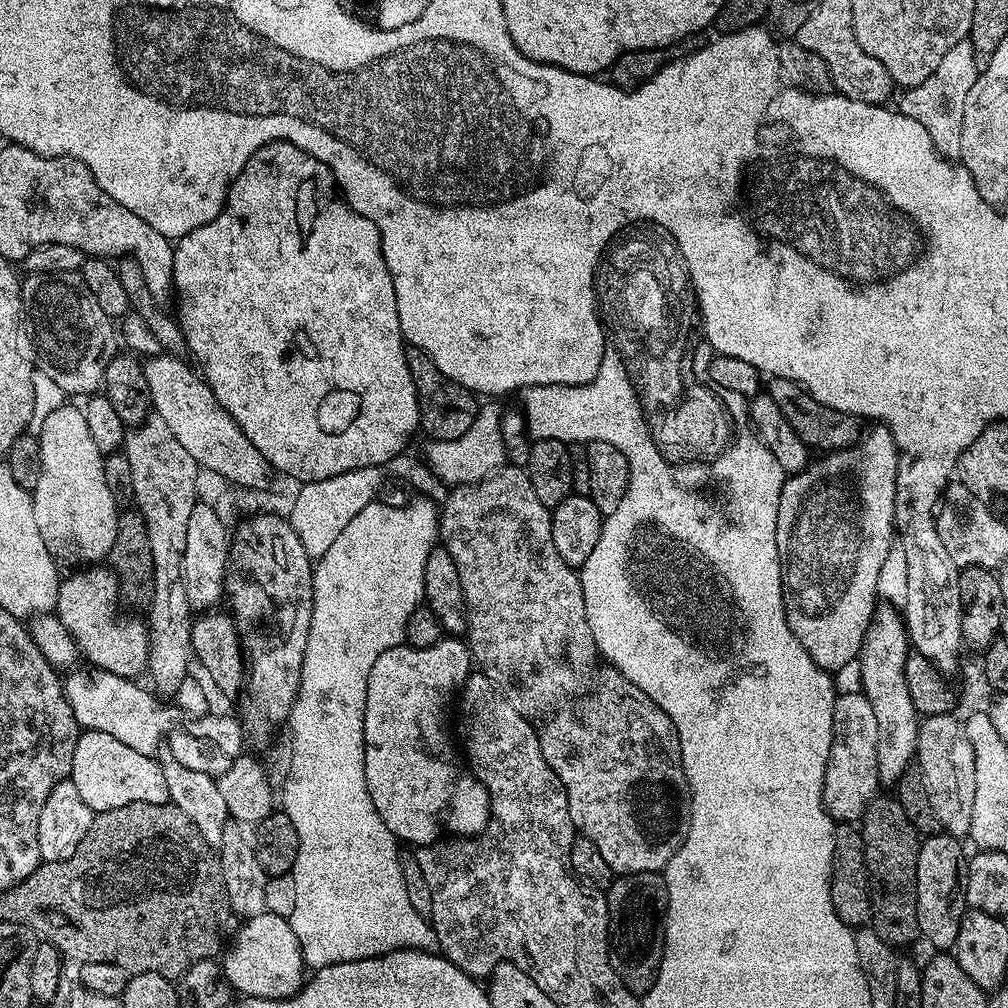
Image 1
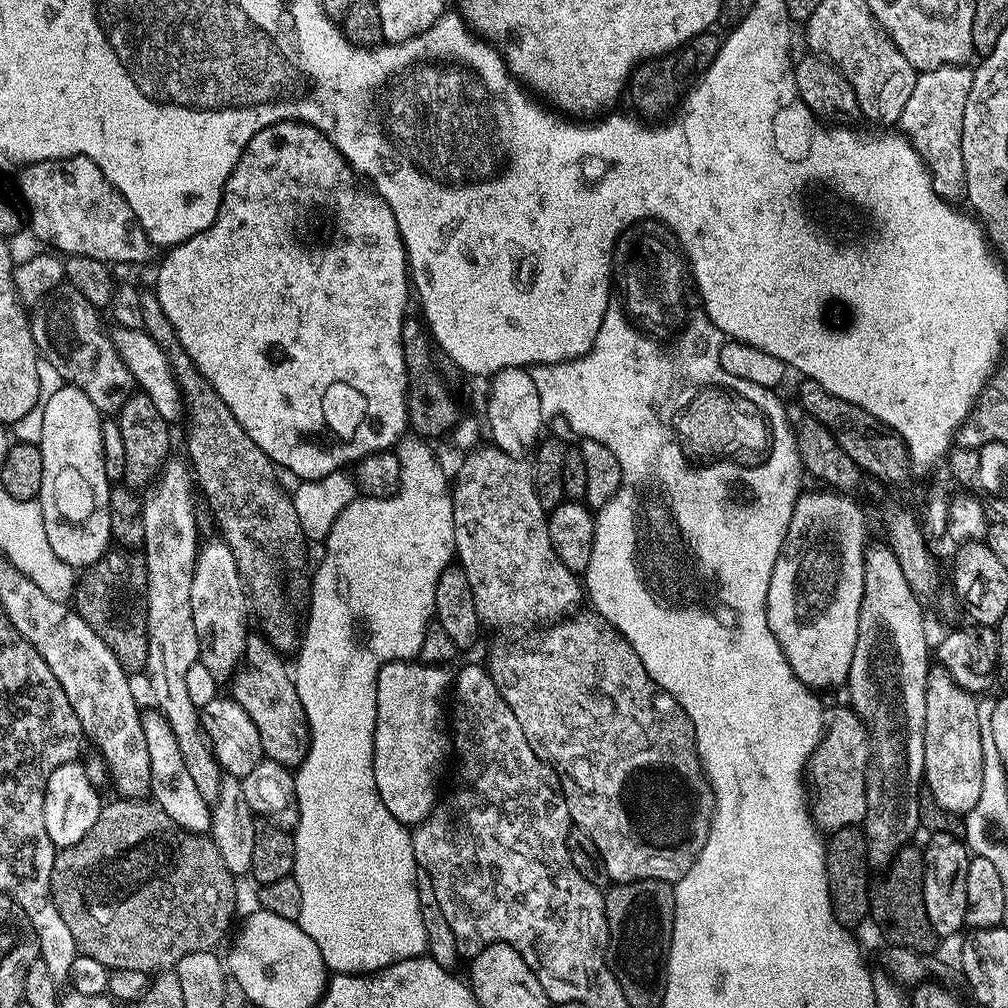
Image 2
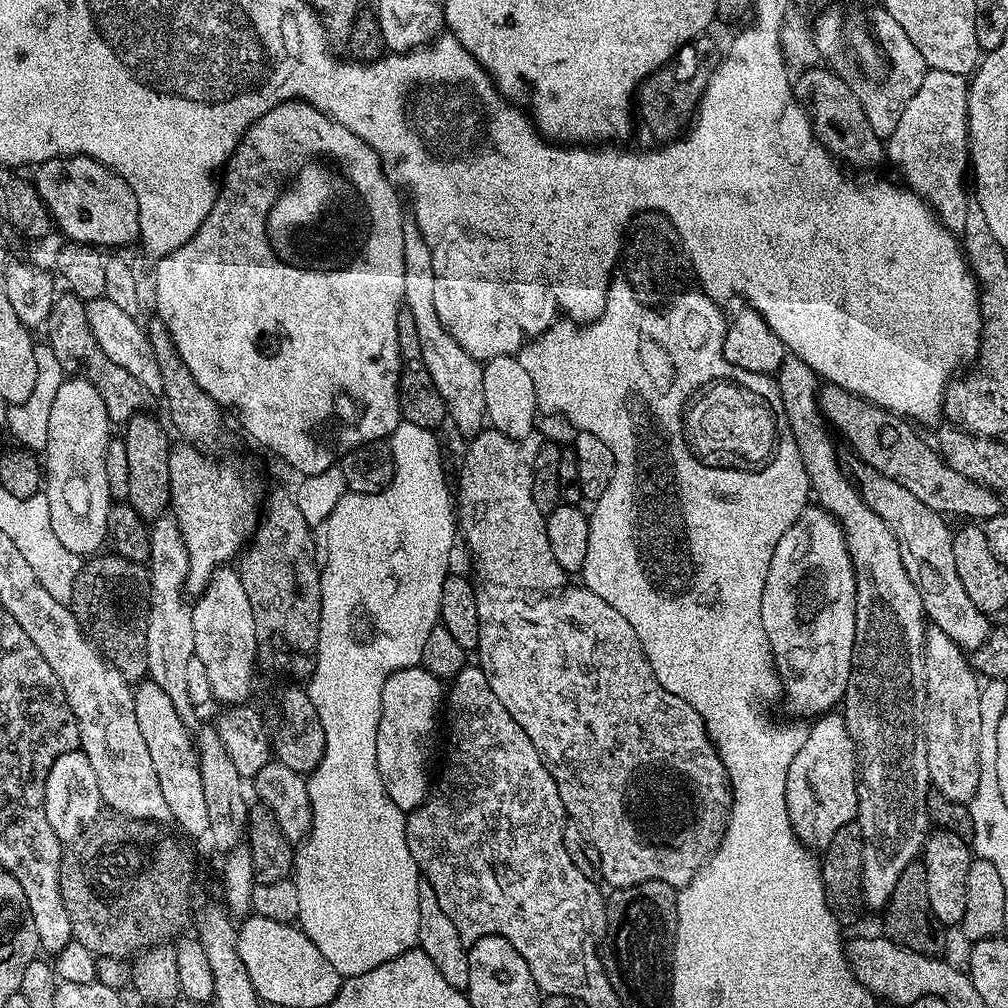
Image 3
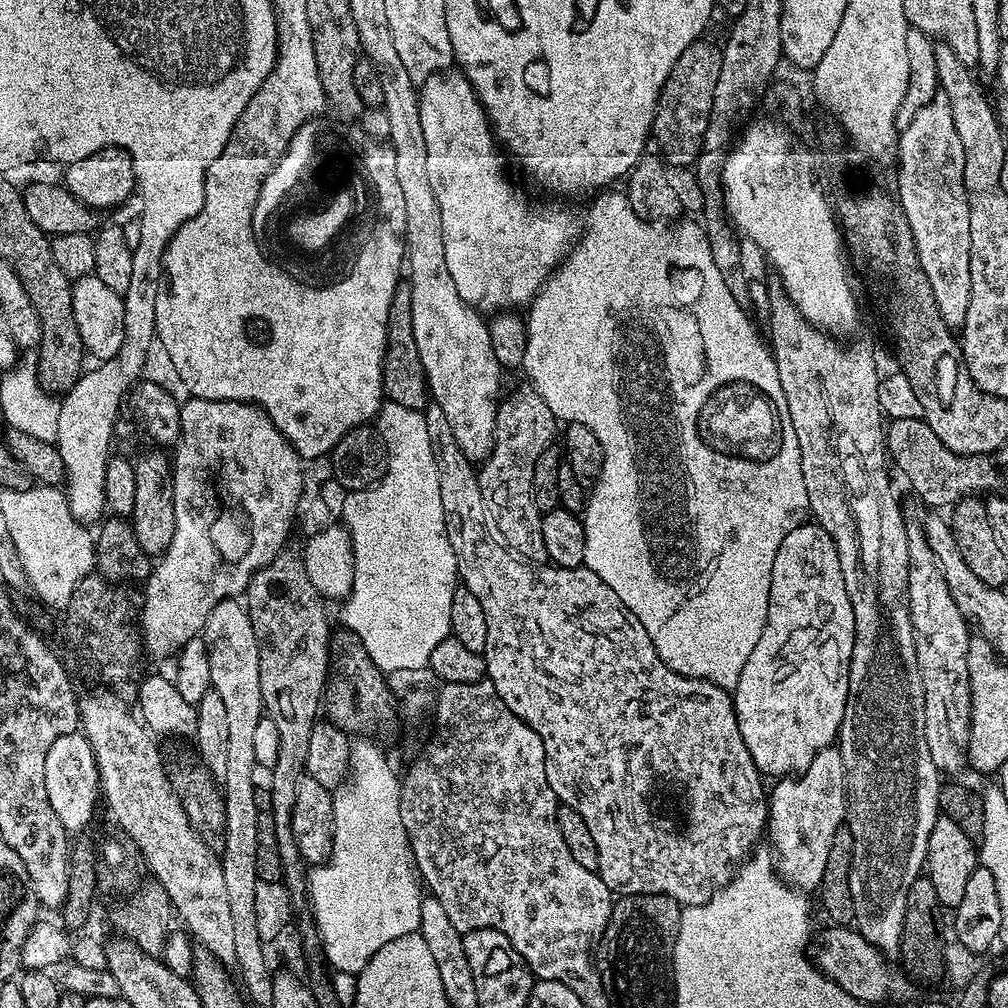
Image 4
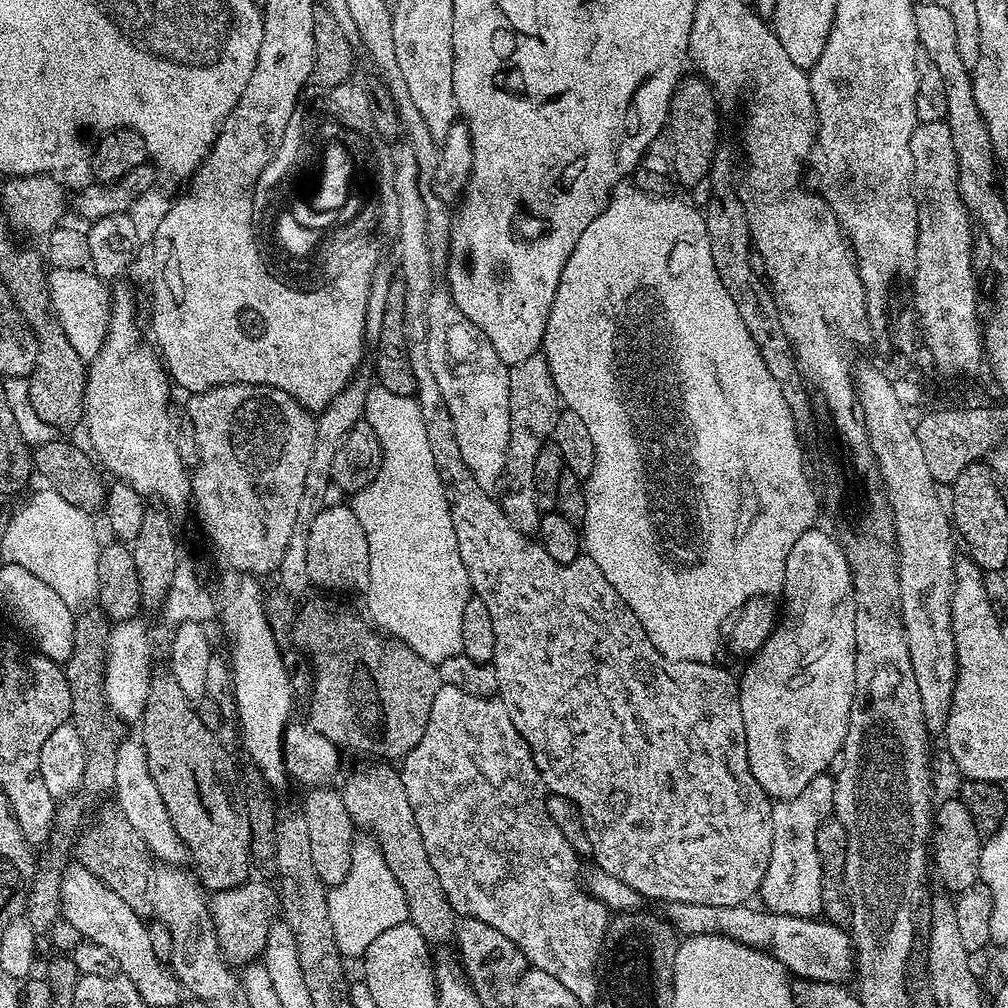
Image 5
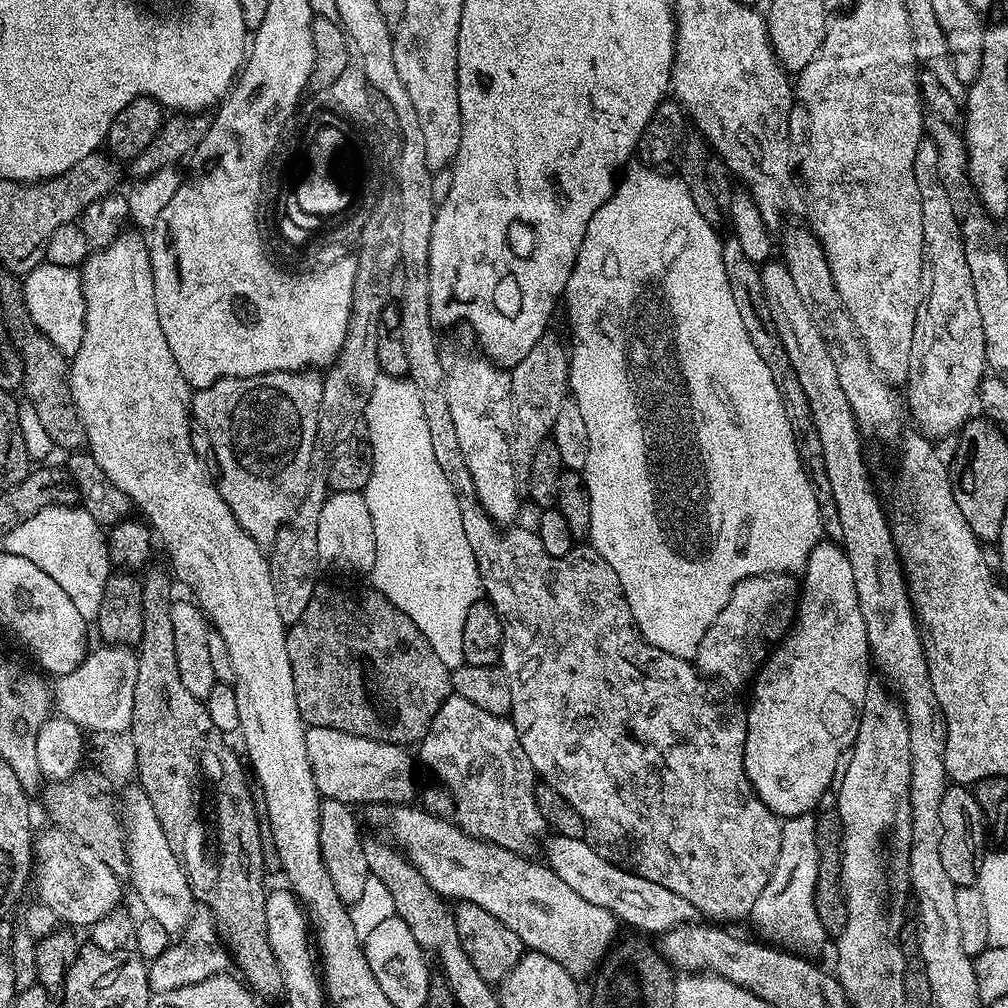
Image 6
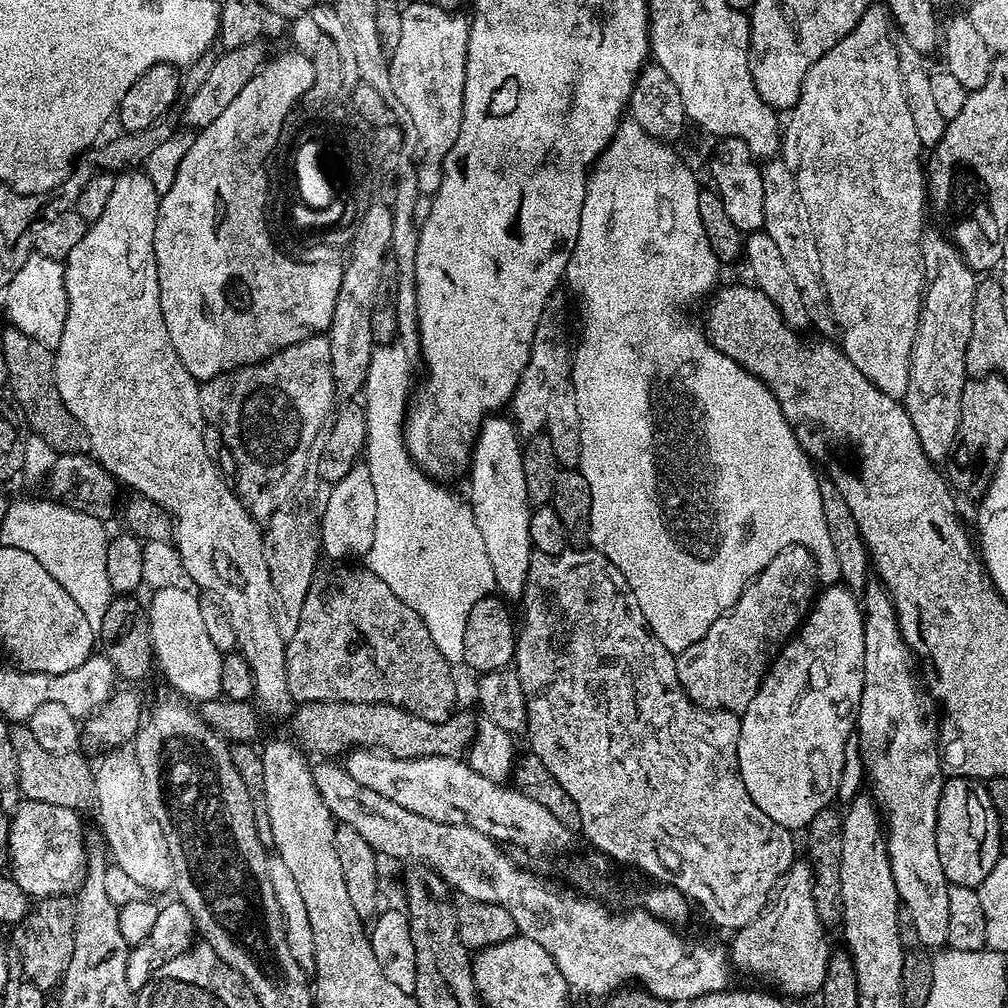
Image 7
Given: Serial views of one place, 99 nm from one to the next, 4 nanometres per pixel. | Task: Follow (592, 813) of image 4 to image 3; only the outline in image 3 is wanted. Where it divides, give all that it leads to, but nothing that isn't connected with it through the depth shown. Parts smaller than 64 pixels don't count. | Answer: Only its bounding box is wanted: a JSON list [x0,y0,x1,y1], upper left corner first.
[478,586,730,890]

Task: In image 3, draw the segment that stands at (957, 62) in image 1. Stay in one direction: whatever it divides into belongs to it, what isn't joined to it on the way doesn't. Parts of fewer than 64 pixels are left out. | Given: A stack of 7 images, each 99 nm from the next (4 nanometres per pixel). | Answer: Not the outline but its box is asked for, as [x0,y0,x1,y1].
[886,70,970,234]

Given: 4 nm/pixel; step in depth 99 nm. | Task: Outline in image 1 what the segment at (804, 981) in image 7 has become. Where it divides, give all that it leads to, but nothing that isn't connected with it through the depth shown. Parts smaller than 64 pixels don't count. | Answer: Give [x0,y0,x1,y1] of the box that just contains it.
[822,691,881,822]

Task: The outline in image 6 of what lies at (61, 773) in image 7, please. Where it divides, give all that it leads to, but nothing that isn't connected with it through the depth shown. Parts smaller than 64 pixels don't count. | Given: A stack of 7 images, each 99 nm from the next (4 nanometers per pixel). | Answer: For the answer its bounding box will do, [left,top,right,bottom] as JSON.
[43,770,128,874]

